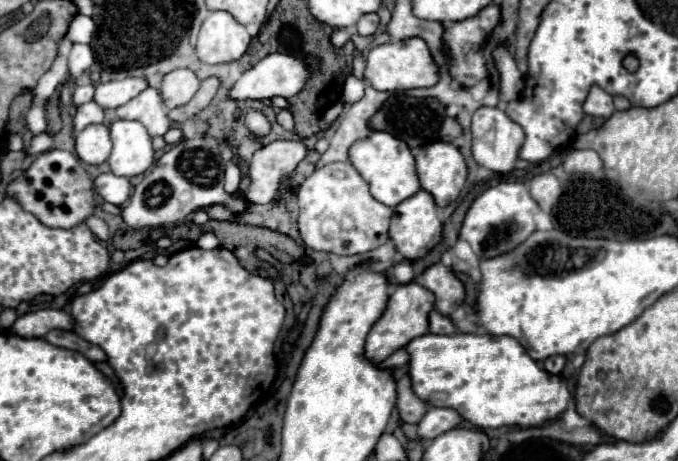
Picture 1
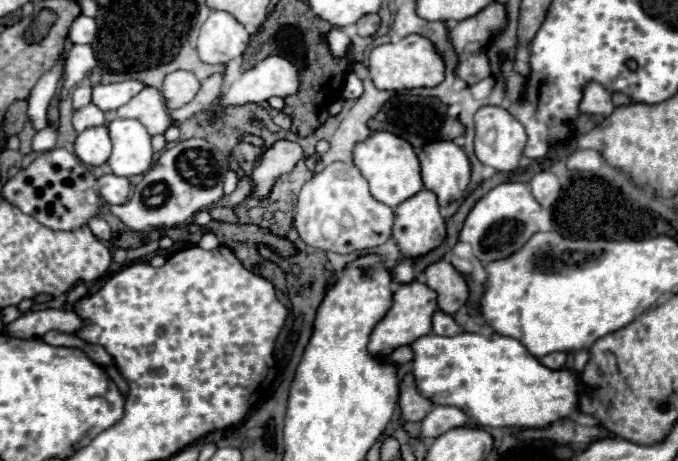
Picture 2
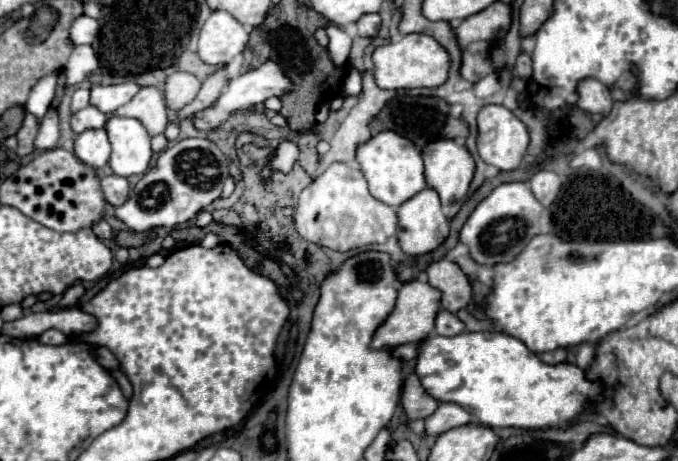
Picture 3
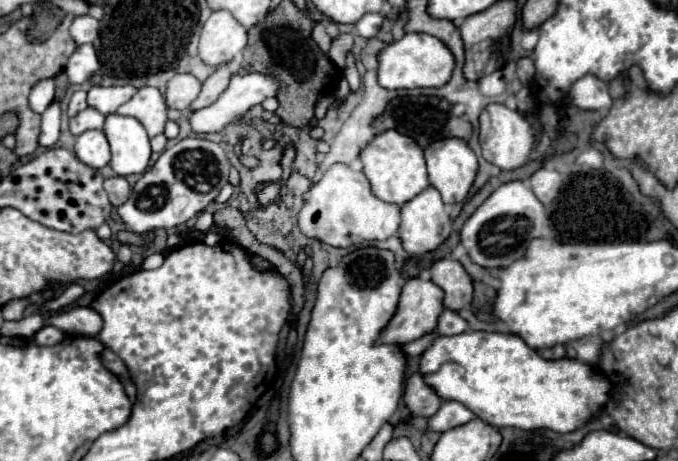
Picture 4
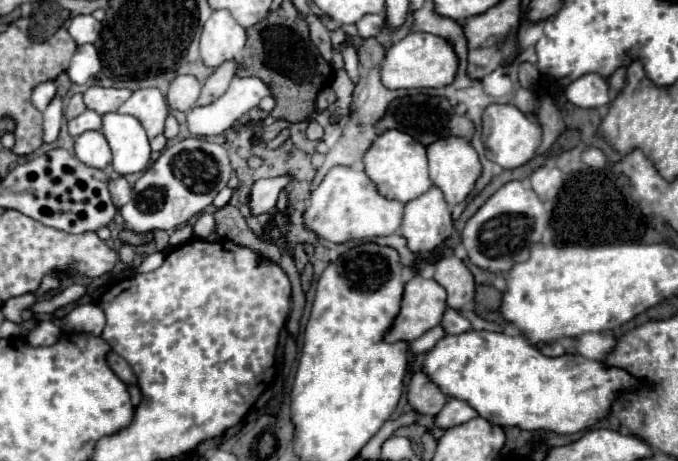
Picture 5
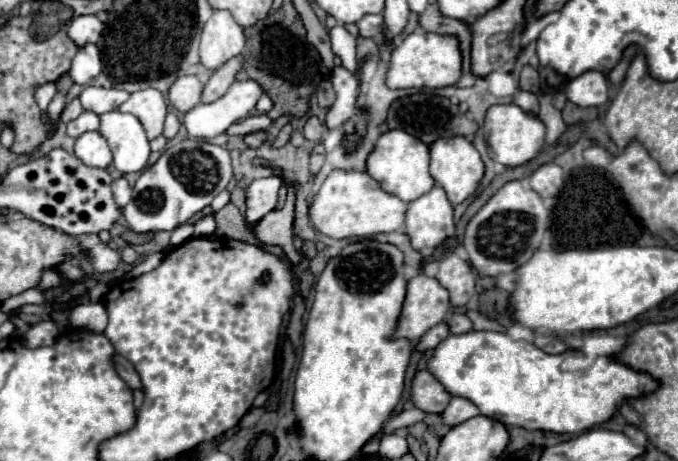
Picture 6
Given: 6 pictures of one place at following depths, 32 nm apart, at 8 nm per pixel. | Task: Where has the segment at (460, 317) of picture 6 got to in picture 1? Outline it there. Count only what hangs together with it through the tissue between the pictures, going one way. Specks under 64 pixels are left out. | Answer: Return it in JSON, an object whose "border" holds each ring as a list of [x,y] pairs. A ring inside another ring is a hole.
{"border":[[[432,310],[432,312],[430,312],[430,332],[432,332],[432,334],[452,336],[452,334],[458,332],[458,328],[454,326],[454,322],[452,322],[448,316],[442,316],[440,312]]]}

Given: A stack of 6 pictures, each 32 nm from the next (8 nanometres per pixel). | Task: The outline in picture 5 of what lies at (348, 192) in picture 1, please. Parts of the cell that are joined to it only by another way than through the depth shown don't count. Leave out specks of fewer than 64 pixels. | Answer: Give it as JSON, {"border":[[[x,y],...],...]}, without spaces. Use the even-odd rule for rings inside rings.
{"border":[[[334,166],[322,184],[310,194],[308,206],[304,212],[306,226],[318,236],[330,242],[368,242],[376,236],[388,236],[402,226],[404,204],[394,198],[386,198],[378,192],[376,184],[356,168]]]}

